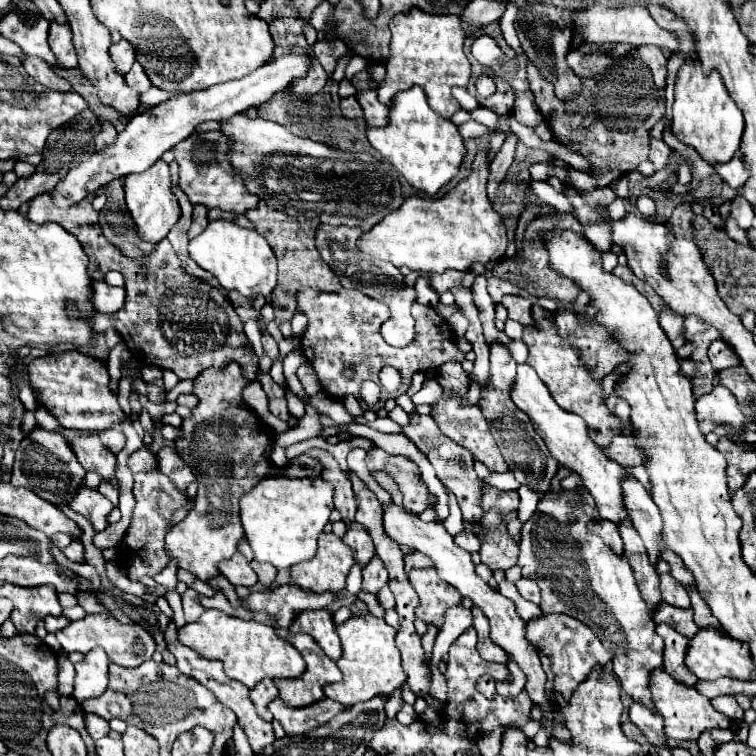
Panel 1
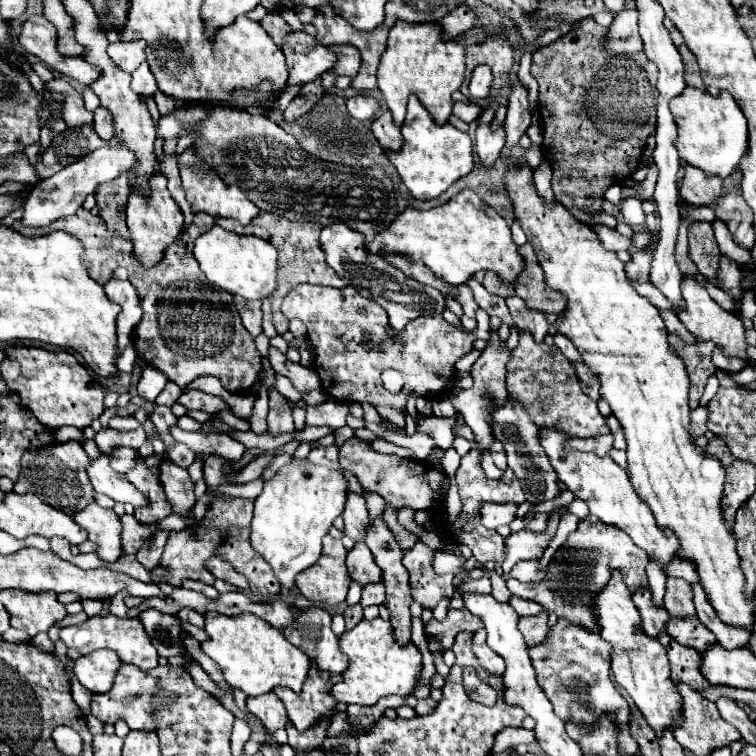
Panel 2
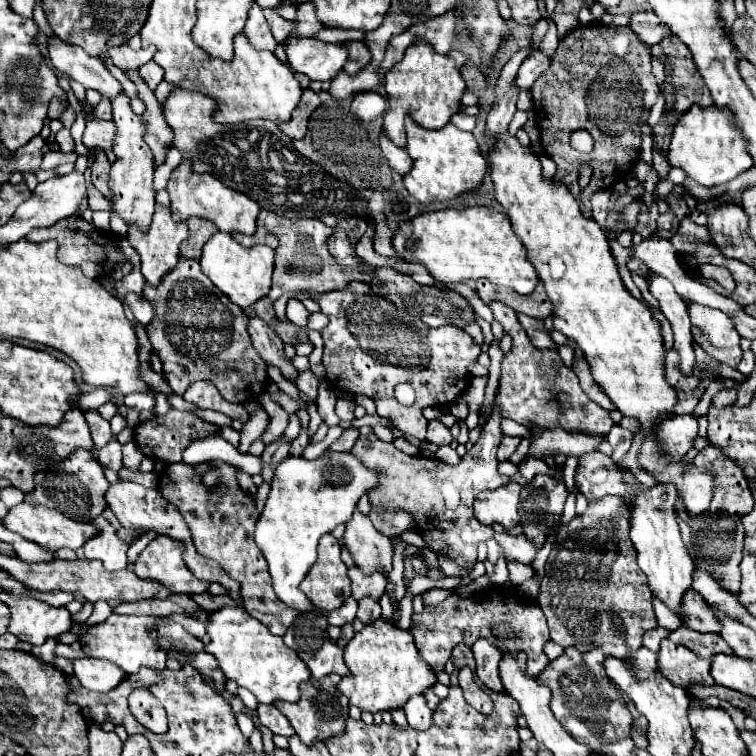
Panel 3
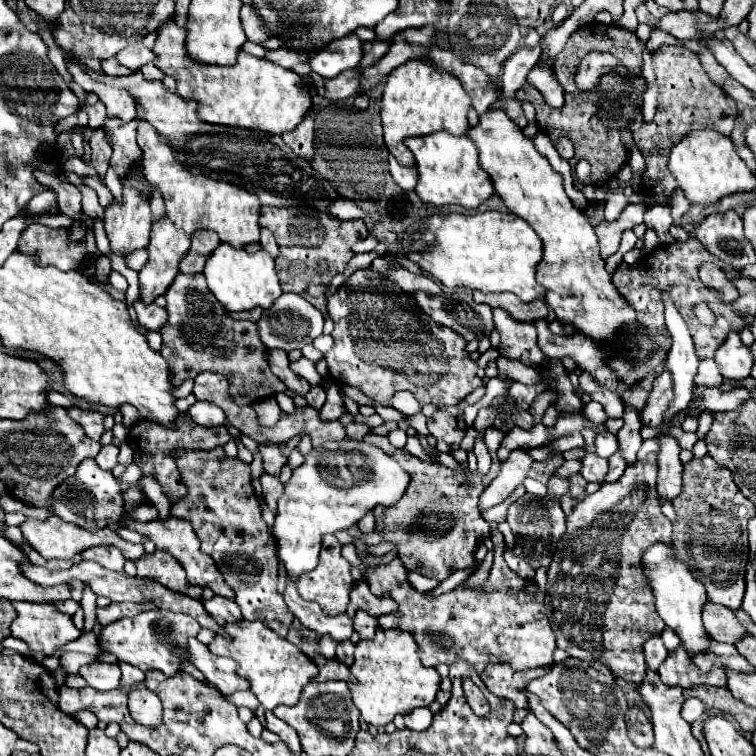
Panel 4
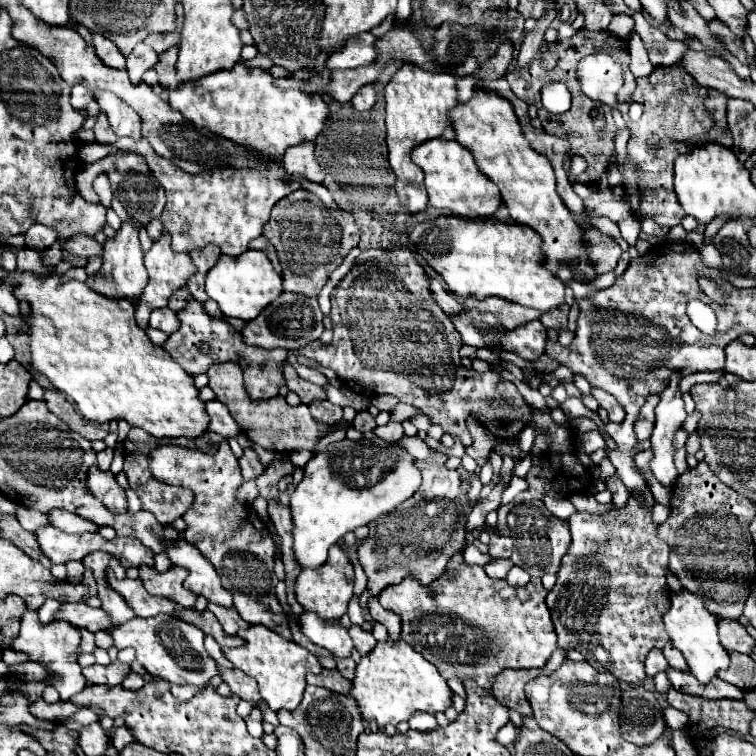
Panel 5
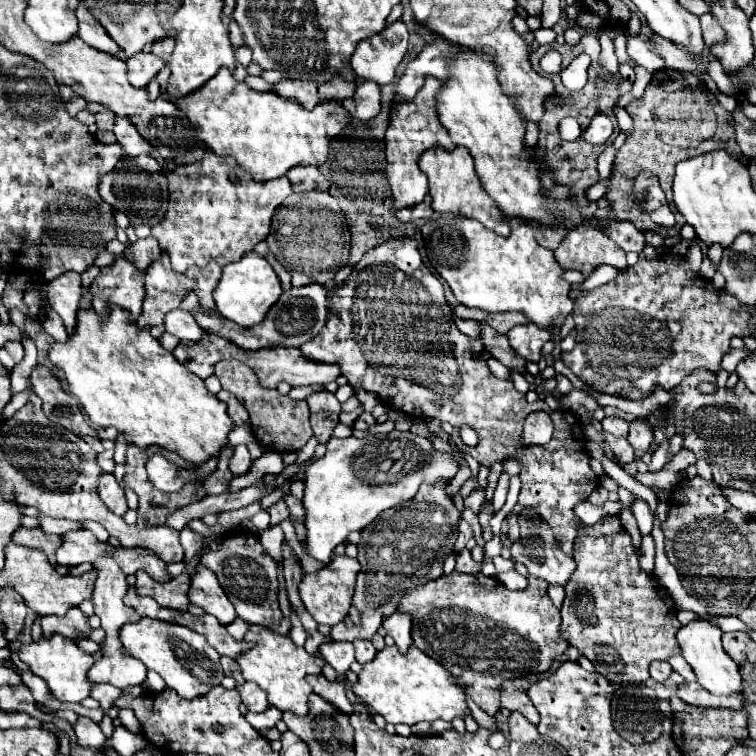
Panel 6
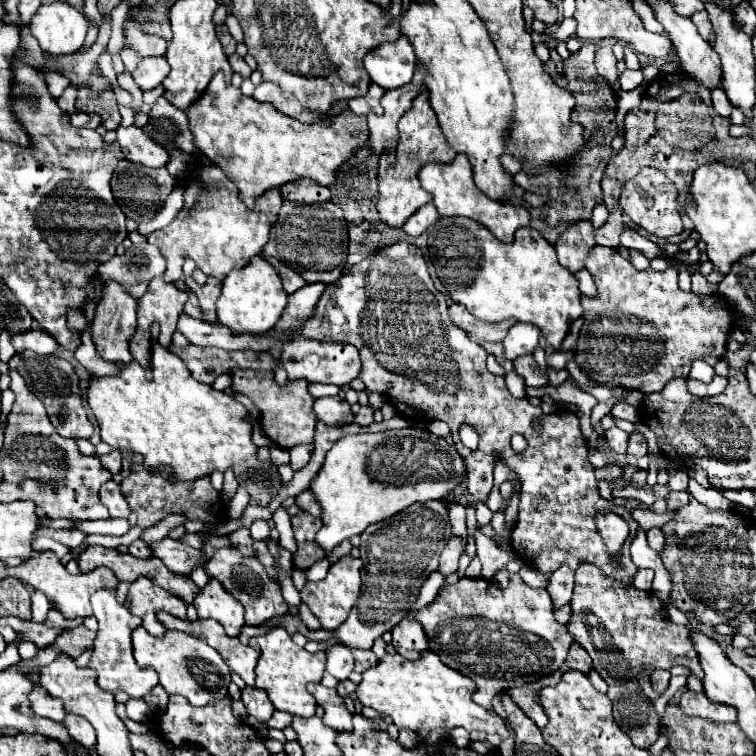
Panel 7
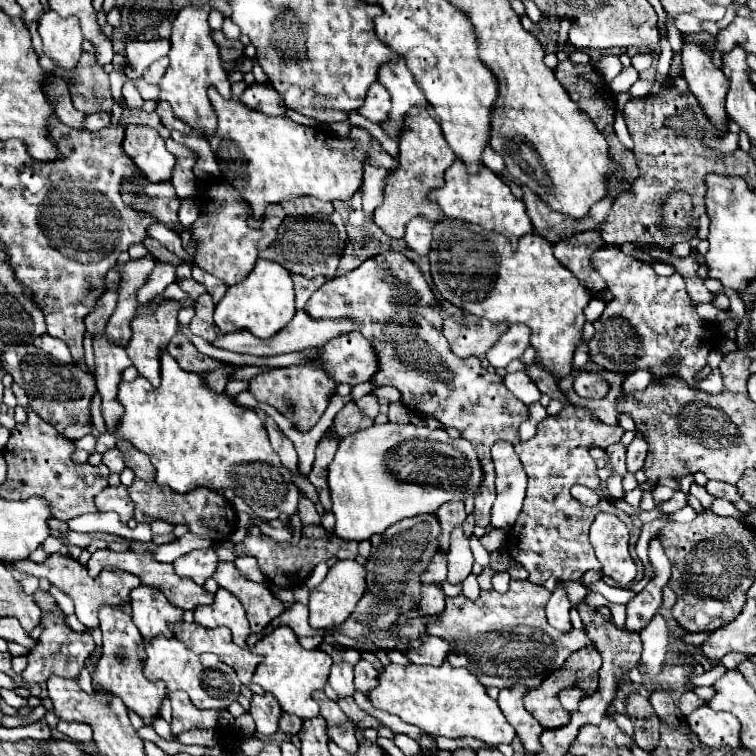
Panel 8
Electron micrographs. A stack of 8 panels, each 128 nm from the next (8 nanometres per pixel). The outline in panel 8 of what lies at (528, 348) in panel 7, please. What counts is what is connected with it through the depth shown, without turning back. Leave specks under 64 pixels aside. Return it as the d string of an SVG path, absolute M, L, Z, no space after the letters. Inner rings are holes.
M512 324L508 332L488 350L488 362L494 368L506 368L512 360L520 358L524 350L530 346L530 334L528 326L524 324Z

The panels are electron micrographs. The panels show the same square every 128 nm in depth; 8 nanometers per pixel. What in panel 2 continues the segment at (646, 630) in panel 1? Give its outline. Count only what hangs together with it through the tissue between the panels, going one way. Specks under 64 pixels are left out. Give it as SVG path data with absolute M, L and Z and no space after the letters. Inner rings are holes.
M520 560L512 570L510 570L510 578L516 578L520 582L544 582L548 572L540 570L540 560ZM612 570L612 578L596 594L592 612L596 616L600 636L612 644L614 680L632 696L634 704L656 734L662 734L664 728L672 728L680 716L680 694L670 680L666 648L656 638L648 638L648 634L640 628L640 610L632 602L632 594L628 592L620 570Z

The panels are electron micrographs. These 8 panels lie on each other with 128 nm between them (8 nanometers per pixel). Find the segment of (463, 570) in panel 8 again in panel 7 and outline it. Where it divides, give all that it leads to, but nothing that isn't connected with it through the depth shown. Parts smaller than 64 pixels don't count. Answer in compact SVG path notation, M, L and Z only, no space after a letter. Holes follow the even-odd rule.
M454 502L448 506L448 512L450 512L450 522L452 522L452 534L462 536L466 540L468 532L466 532L466 510L464 510L464 506Z

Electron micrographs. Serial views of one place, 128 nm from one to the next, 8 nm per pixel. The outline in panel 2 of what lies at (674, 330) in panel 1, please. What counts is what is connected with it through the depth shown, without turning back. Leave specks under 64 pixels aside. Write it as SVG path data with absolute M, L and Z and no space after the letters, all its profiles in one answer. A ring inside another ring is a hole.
M657 231L652 232L655 234L655 239L640 252L632 254L630 262L626 262L626 274L632 280L632 284L640 296L648 298L658 310L668 310L668 302L658 294L656 288L652 288L652 282L649 280L650 262L653 260L659 240L659 233Z

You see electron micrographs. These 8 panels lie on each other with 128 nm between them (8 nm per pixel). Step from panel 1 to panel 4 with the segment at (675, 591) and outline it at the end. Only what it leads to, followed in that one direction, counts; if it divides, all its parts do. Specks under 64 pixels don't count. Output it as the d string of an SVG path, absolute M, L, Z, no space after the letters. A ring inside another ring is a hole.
M710 600L704 604L702 620L704 620L706 632L716 642L734 644L734 642L738 642L746 634L746 630L738 624L738 620L736 620L736 616L732 614L730 608L726 608L722 604L714 604Z

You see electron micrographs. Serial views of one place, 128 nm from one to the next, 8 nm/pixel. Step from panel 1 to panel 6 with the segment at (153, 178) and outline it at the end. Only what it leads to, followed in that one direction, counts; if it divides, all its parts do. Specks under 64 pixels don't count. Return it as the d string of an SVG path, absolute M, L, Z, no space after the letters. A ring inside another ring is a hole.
M162 250L160 258L154 260L146 270L146 298L136 320L138 328L148 327L152 336L159 339L165 332L164 316L178 308L182 298L194 290L194 286L196 280L186 278L186 274L174 272L170 268L170 260Z

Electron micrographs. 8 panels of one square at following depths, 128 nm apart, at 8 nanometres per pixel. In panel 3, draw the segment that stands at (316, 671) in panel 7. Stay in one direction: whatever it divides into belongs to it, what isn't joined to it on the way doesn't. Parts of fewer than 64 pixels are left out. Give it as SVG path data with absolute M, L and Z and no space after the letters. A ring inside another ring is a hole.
M226 606L212 612L206 622L206 632L210 636L206 652L212 652L212 656L216 656L226 678L238 682L238 686L242 688L248 688L258 698L258 702L296 702L300 698L298 686L300 682L310 678L308 666L296 652L284 646L284 640L280 636L270 634L268 628L264 628L264 624L260 624L256 618L248 616L244 608Z

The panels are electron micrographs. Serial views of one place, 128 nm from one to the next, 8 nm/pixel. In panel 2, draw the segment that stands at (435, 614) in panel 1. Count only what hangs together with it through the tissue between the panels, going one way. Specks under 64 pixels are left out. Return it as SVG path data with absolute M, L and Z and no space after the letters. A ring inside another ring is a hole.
M422 542L404 552L404 566L410 572L412 596L422 608L432 610L440 600L454 596L452 576L440 576L432 570L432 550Z

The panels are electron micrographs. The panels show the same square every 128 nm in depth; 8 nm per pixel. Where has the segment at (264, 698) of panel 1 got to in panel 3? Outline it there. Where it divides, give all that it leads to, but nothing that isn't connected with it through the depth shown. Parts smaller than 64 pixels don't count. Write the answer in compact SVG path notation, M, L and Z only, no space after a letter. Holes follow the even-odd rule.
M258 704L258 718L274 734L282 734L282 736L294 734L292 726L288 724L288 720L284 720L284 714L274 704Z

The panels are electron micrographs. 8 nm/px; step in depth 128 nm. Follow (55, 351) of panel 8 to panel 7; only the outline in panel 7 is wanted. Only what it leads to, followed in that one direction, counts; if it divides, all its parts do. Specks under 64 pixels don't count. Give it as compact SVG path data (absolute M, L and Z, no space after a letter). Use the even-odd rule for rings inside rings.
M28 330L28 332L20 332L20 334L12 334L10 336L12 346L22 352L22 350L32 350L36 354L48 356L56 350L56 340L52 336L48 336L48 332L44 330Z

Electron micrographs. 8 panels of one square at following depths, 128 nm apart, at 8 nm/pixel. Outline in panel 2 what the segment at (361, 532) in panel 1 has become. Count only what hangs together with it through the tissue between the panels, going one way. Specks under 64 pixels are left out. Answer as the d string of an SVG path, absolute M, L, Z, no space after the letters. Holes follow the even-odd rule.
M364 540L356 542L356 546L348 552L346 558L346 566L348 572L354 580L358 580L362 586L370 584L370 582L378 582L380 576L380 568L376 566L376 562L372 560L372 552L370 548L364 544Z

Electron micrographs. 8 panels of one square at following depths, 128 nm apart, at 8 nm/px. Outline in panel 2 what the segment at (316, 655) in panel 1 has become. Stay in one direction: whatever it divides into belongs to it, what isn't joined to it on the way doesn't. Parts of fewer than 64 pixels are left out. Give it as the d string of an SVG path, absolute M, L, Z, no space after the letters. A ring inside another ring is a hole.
M312 660L308 678L300 694L290 692L290 688L276 688L274 692L284 702L284 708L292 724L298 730L306 730L312 724L316 724L322 716L326 716L330 708L336 706L336 700L328 696L328 690L332 684L334 684L334 674L320 672L316 668L316 662Z

